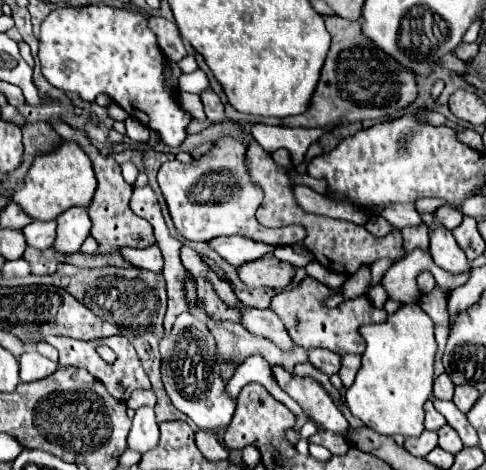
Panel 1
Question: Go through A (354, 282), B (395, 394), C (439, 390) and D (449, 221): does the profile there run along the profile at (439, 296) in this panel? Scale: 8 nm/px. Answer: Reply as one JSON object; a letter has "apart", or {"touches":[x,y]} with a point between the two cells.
{"A":"apart","B":{"touches":[434,337]},"C":{"touches":[438,375]},"D":"apart"}

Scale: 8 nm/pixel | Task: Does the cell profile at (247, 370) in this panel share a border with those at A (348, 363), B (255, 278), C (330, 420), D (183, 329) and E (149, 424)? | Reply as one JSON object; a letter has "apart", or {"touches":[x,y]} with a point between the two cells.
{"A":"apart","B":"apart","C":{"touches":[288,394]},"D":{"touches":[227,393]},"E":"apart"}

